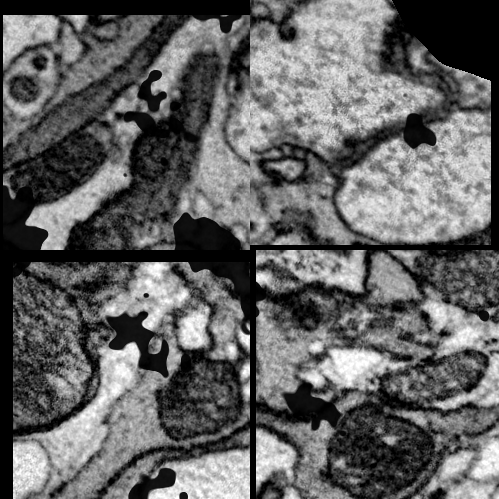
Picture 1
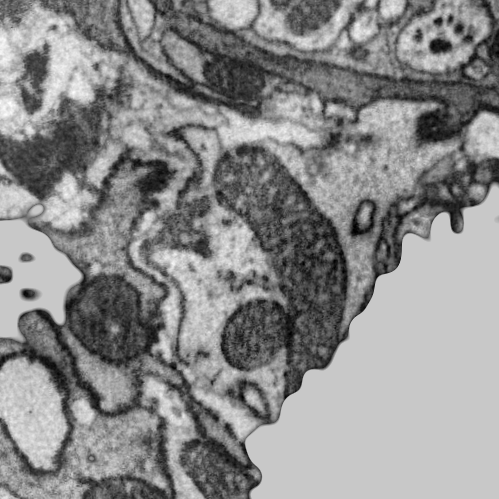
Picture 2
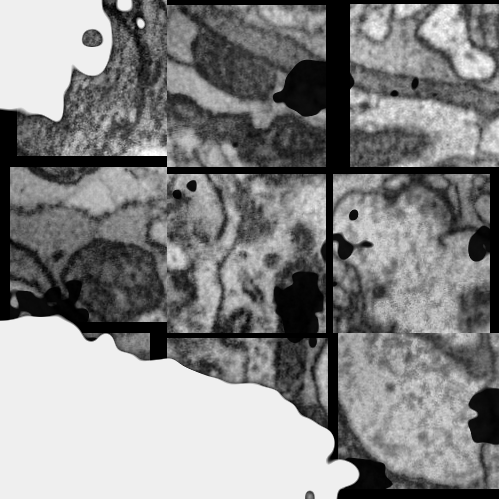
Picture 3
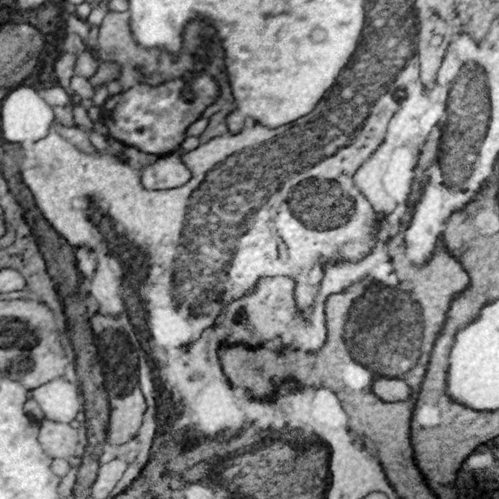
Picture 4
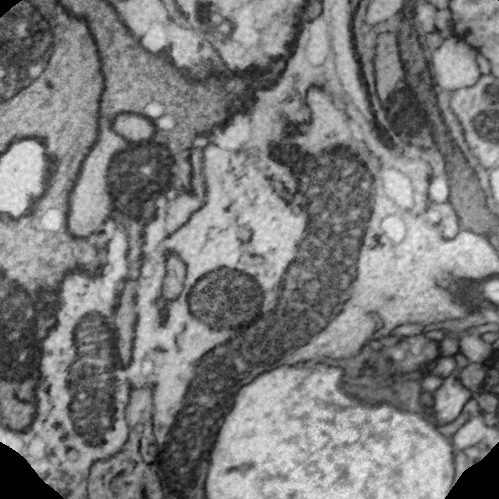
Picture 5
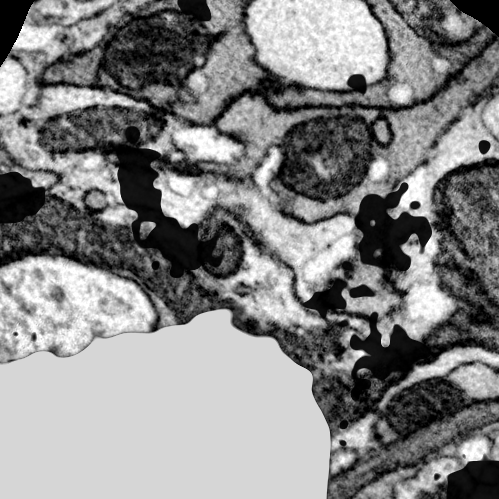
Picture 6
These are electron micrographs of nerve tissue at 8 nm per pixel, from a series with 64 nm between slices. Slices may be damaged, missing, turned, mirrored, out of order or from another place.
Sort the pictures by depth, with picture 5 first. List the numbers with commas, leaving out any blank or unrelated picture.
5, 2, 4, 6, 3, 1

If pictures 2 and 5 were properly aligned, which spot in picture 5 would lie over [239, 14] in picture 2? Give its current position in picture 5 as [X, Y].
[455, 74]

